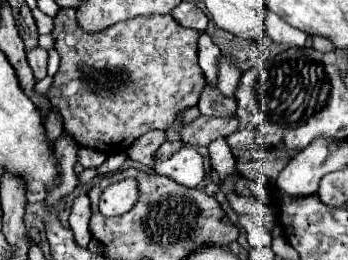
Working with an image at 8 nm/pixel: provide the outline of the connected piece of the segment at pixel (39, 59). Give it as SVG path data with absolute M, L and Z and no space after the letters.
M36 46L36 48L28 50L28 52L26 52L26 56L28 56L28 64L30 64L32 72L34 72L36 82L38 82L38 80L42 80L42 78L46 76L46 60L48 60L48 52L46 52L44 48Z

